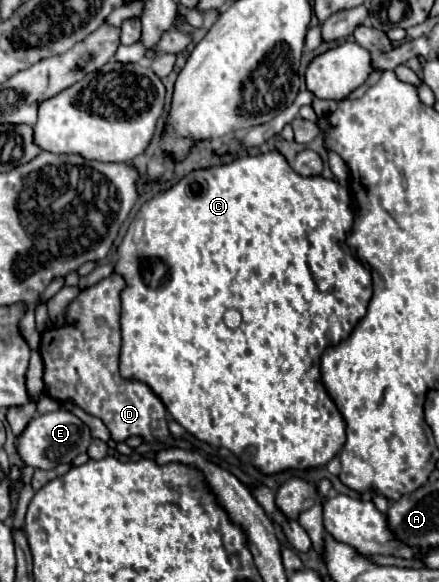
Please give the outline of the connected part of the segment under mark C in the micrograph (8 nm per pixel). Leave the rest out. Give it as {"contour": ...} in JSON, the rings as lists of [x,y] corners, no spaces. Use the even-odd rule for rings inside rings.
{"contour":[[[265,152],[259,156],[241,156],[229,164],[193,170],[183,176],[177,184],[167,190],[157,192],[147,200],[135,218],[131,220],[123,242],[117,248],[115,272],[125,278],[125,288],[121,292],[121,349],[119,371],[127,380],[145,382],[151,392],[155,392],[165,404],[167,412],[197,440],[211,446],[229,448],[235,456],[245,462],[255,464],[263,474],[275,474],[283,470],[305,470],[327,464],[345,444],[345,420],[323,388],[321,374],[317,370],[321,354],[335,342],[345,340],[355,324],[365,316],[367,304],[371,300],[371,274],[369,270],[351,254],[345,244],[345,236],[353,224],[351,192],[335,180],[325,180],[323,176],[299,176],[287,166],[287,160],[279,152]],[[227,308],[237,308],[243,316],[243,324],[231,330],[223,322]]]}

